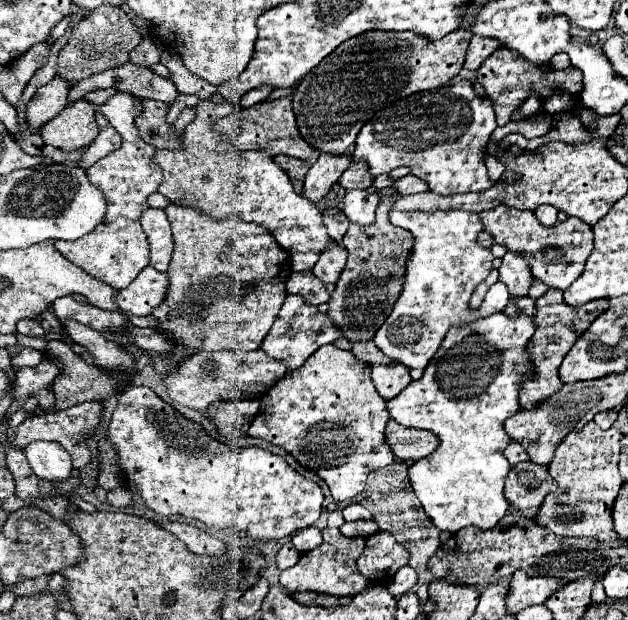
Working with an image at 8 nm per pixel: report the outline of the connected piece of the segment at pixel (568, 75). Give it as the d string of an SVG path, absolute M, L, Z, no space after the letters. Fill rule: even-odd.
M499 48L495 50L477 70L477 80L485 88L487 98L493 102L493 110L497 116L497 124L505 126L511 122L513 112L531 96L535 94L537 98L545 98L557 92L569 92L575 102L579 102L579 94L583 92L583 74L569 66L565 70L555 70L551 64L527 64L521 56L515 56L509 48Z

